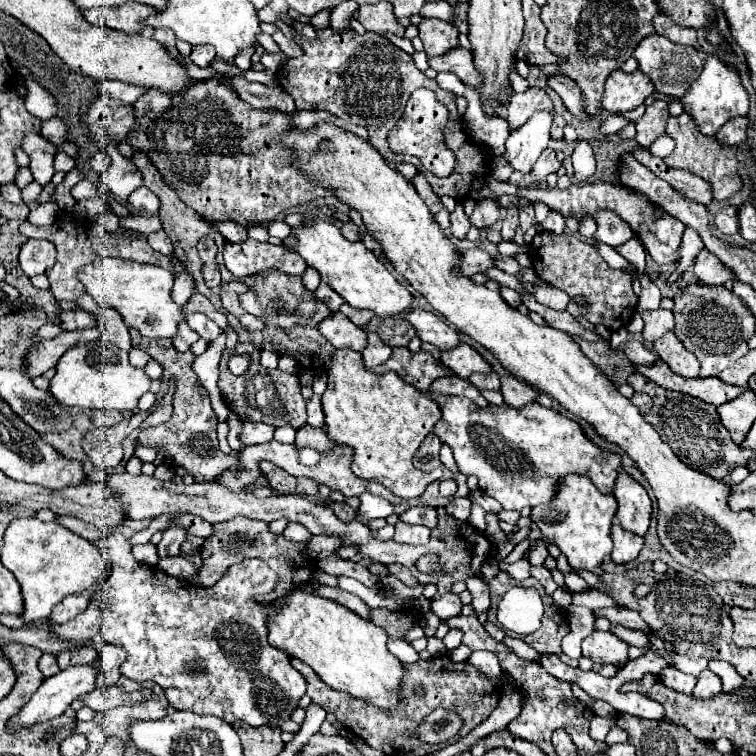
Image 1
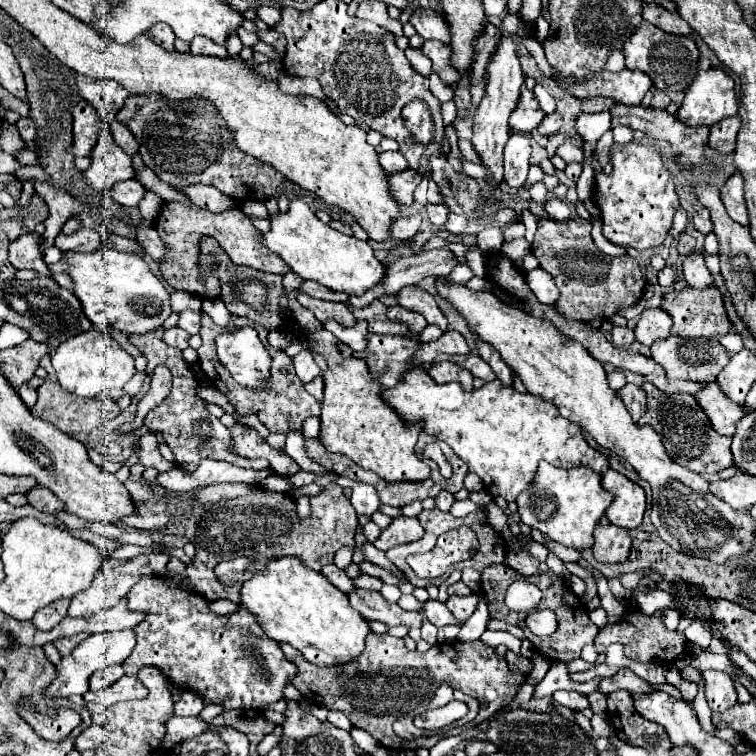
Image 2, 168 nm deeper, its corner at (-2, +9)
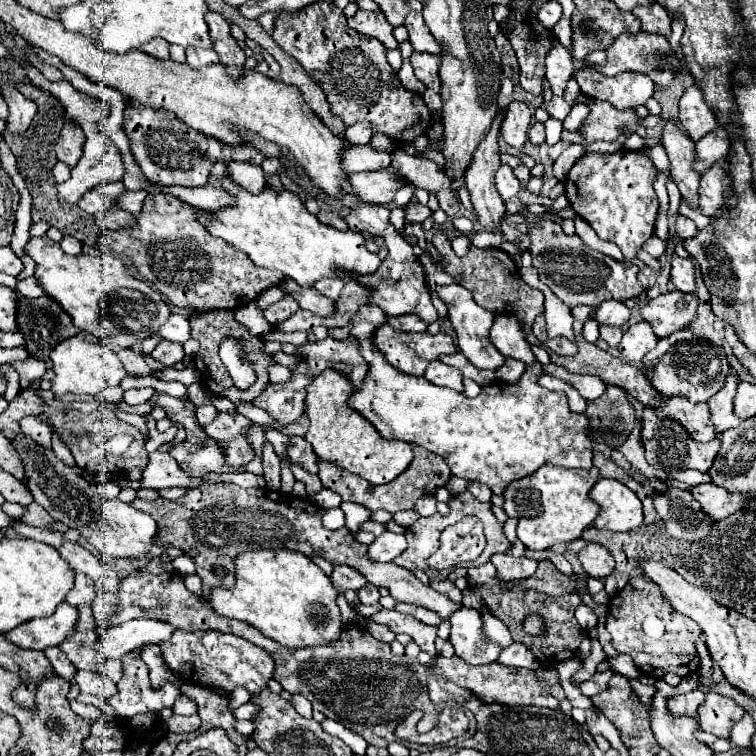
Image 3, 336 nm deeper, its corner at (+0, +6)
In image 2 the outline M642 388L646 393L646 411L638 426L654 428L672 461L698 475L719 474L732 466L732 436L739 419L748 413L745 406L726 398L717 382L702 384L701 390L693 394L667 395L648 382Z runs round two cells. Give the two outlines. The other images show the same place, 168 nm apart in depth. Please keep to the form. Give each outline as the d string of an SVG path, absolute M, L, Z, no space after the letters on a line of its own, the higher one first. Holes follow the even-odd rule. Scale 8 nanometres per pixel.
M645 382L642 388L646 393L646 411L639 419L638 426L654 428L657 435L660 435L667 456L672 461L698 475L719 474L721 470L732 466L732 436L719 435L714 431L707 414L699 407L692 394L667 395L648 382Z
M717 382L702 384L701 390L694 392L692 397L707 414L711 427L719 435L733 436L737 422L748 413L745 406L726 398Z

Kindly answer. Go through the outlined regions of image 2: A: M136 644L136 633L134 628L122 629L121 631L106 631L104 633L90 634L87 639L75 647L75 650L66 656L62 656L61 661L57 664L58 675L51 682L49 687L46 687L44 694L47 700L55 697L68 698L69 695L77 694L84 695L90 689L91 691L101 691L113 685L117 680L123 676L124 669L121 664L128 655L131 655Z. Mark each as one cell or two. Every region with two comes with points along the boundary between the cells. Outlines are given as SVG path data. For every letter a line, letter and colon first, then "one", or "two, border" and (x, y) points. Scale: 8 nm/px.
A: two, border (119, 664), (110, 664), (97, 670), (88, 679), (89, 688)

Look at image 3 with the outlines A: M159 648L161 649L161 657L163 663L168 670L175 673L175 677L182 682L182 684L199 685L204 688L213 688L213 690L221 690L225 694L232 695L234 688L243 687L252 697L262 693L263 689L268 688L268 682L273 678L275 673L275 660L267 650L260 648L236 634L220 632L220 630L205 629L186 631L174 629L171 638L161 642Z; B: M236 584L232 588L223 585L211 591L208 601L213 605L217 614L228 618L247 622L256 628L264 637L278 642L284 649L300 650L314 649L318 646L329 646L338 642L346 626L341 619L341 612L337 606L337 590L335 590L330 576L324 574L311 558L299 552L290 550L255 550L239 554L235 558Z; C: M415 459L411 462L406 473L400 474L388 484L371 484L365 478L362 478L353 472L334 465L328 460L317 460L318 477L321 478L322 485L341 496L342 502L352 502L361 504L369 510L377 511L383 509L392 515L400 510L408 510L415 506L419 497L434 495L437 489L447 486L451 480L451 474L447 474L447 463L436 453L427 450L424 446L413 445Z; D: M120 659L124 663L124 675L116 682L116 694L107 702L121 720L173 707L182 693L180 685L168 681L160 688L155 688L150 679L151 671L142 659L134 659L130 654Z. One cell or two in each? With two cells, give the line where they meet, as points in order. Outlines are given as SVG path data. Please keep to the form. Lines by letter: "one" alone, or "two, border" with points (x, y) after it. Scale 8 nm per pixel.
A: one
B: one
C: one
D: one

